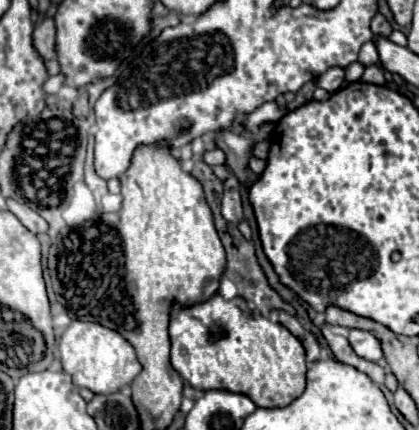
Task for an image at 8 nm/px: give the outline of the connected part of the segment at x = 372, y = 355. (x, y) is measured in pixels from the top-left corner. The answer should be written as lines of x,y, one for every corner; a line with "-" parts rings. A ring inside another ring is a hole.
350,330
348,340
350,340
354,352
356,352
358,356
366,358
366,360
378,362
378,360
384,356
380,340
378,340
374,334
370,334
370,332
364,332
364,330

